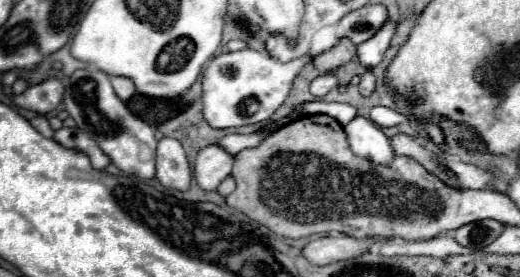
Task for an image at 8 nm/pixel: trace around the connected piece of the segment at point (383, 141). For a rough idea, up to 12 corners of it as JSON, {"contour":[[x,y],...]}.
{"contour":[[373,121],[345,125],[351,151],[375,165],[391,165],[391,139]]}

